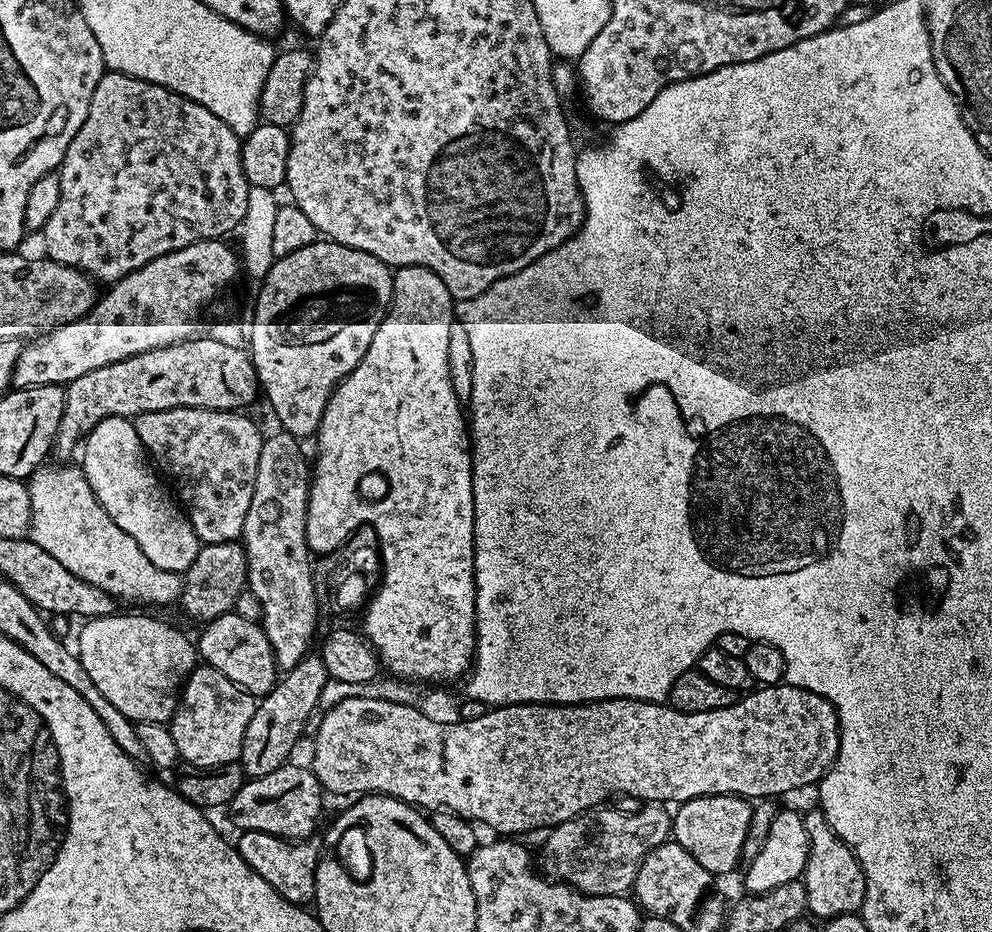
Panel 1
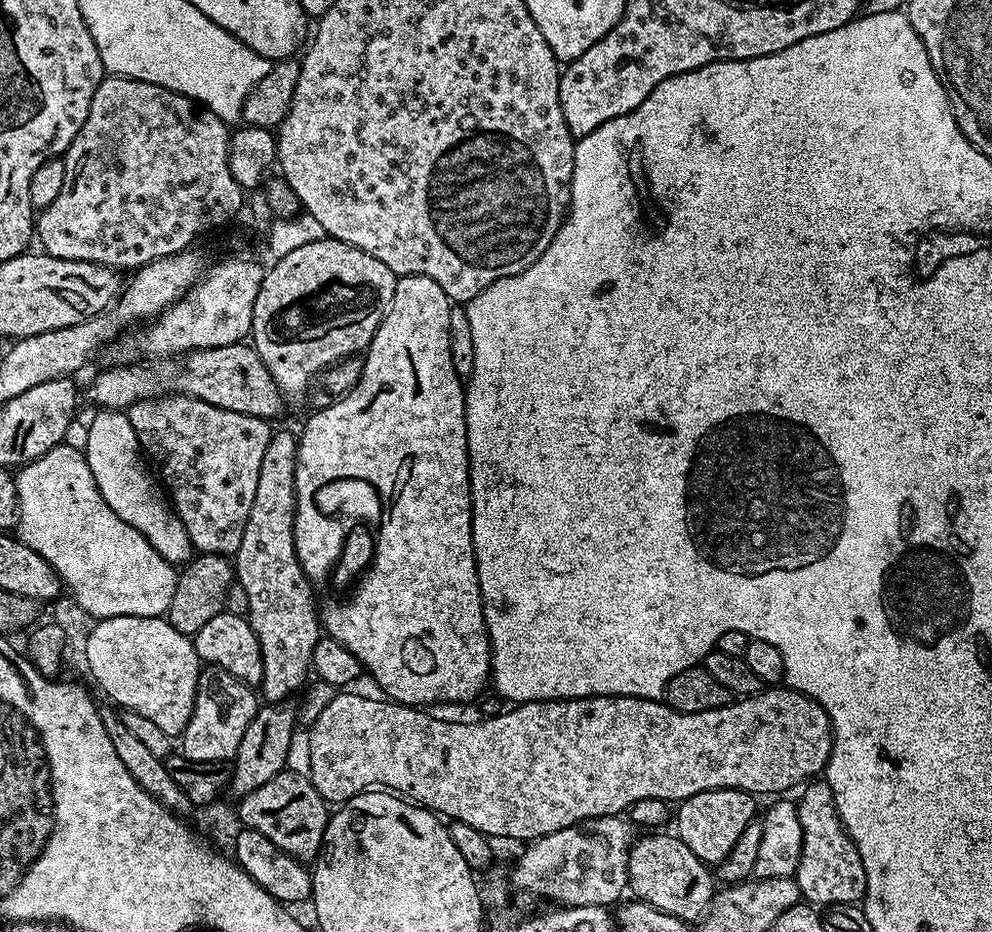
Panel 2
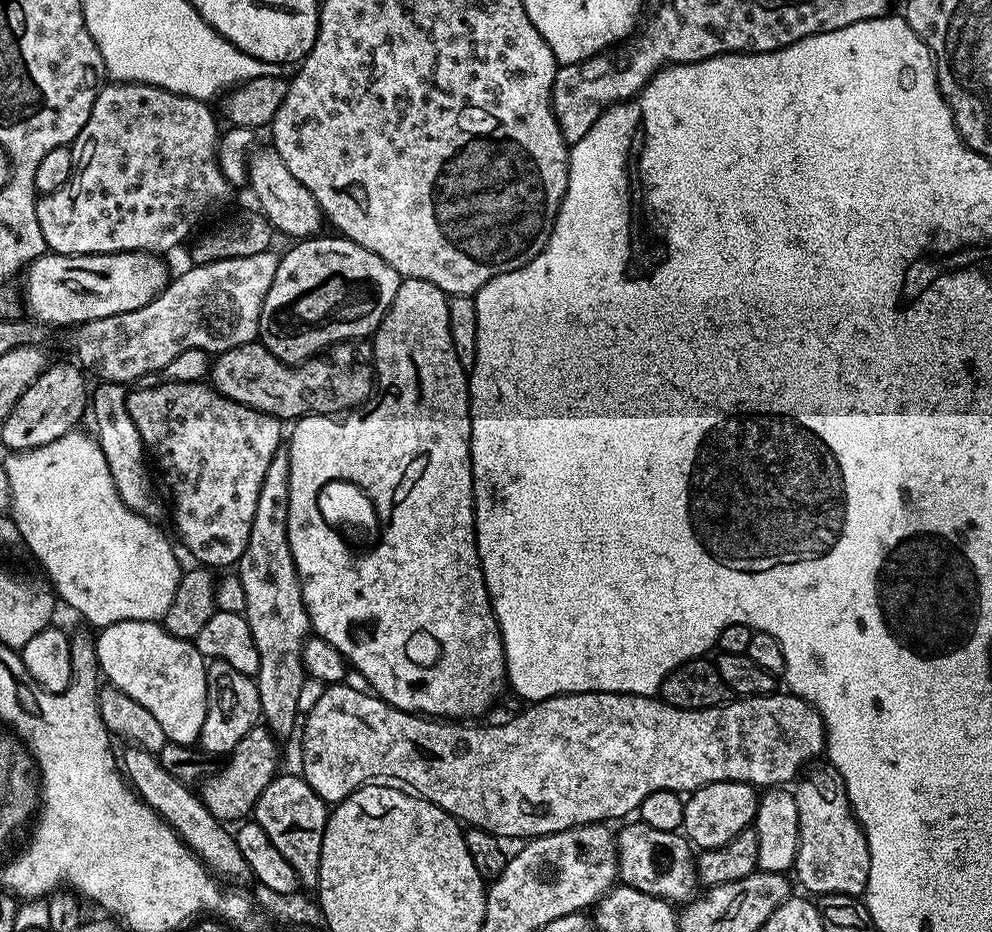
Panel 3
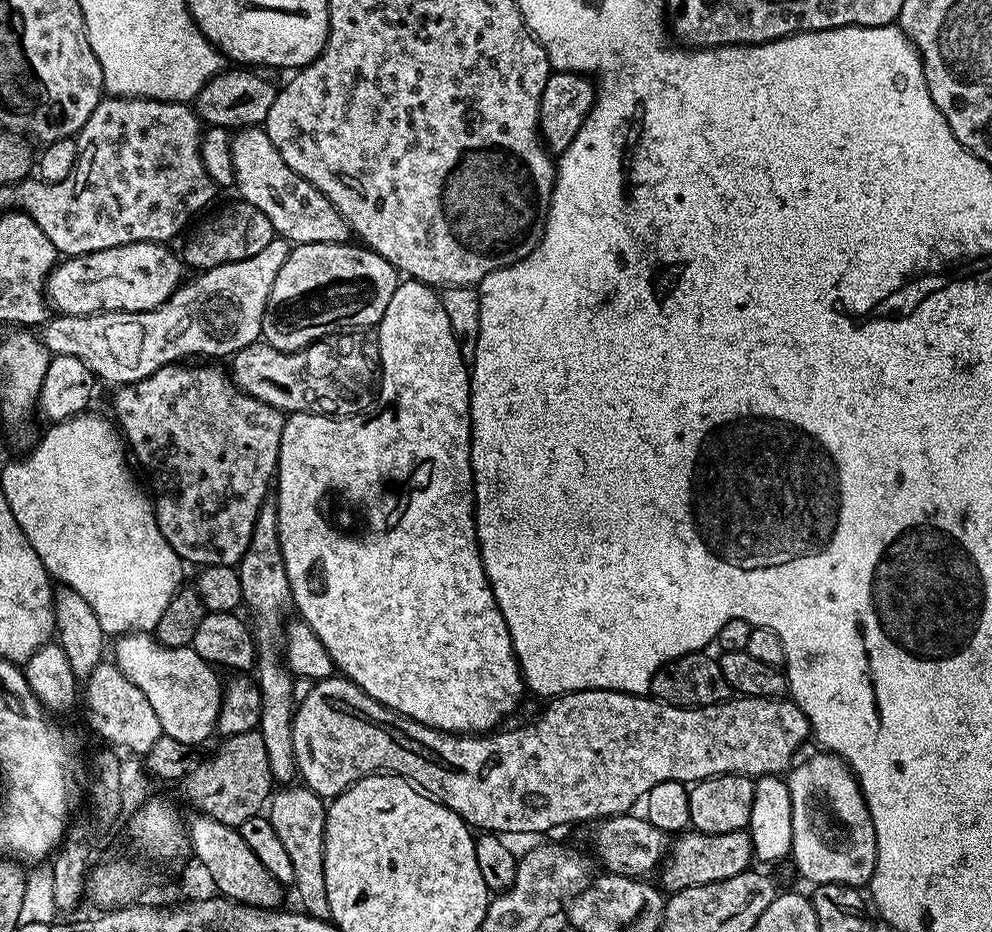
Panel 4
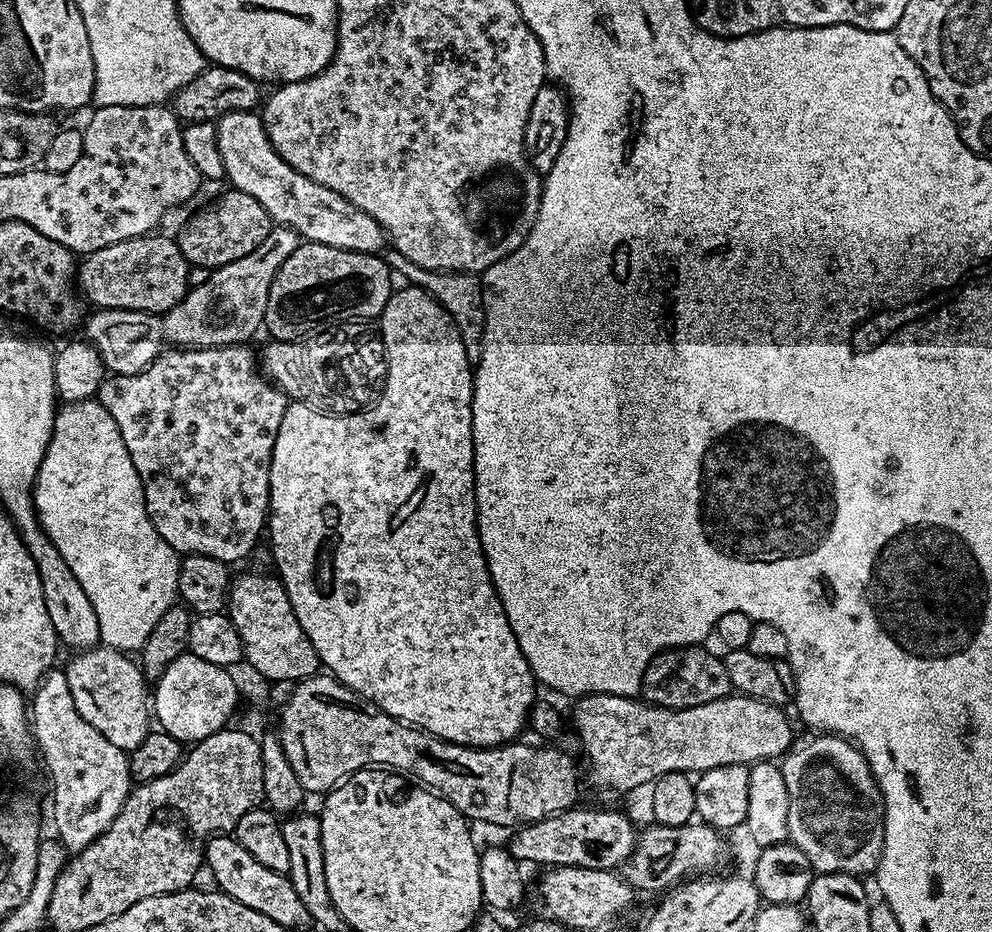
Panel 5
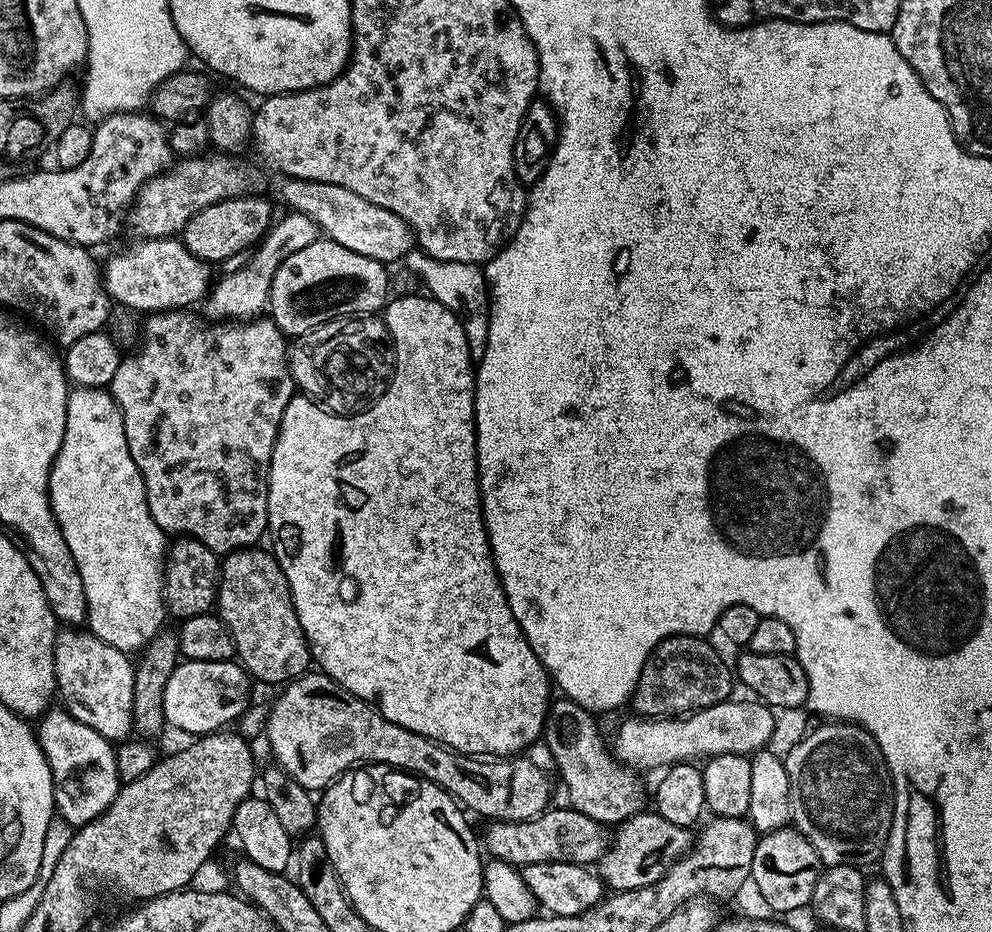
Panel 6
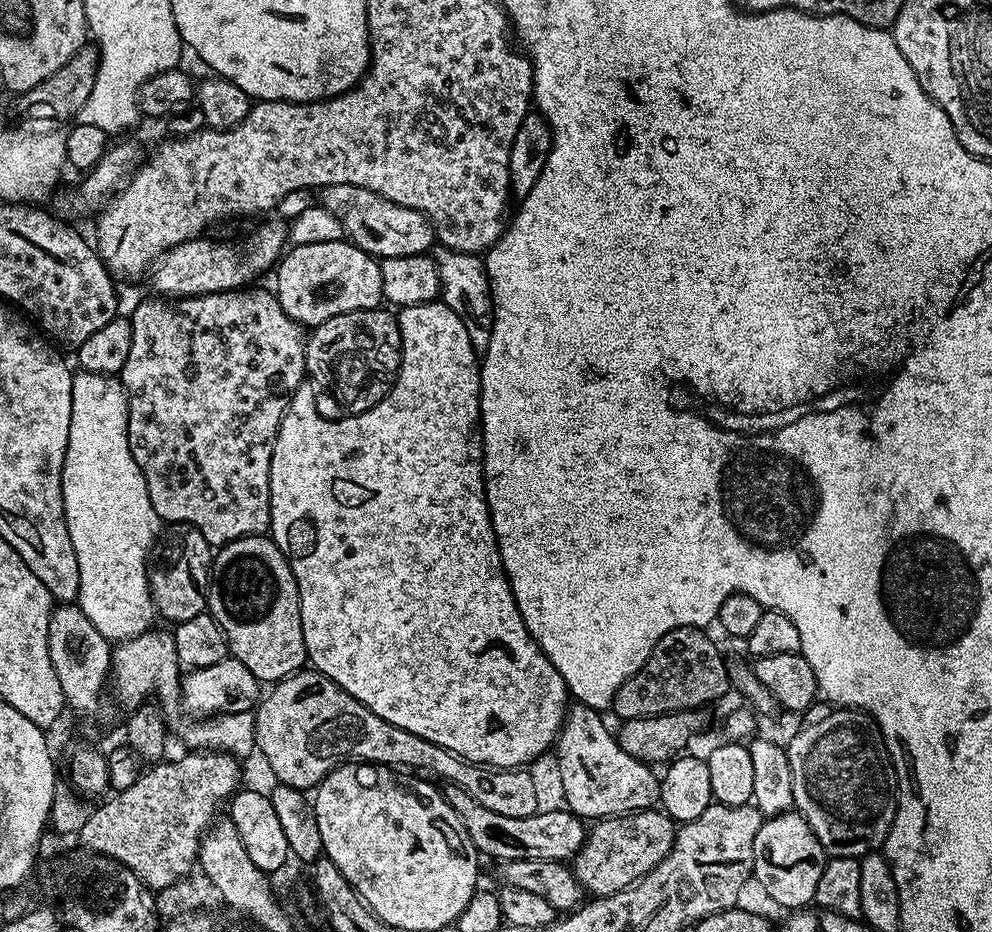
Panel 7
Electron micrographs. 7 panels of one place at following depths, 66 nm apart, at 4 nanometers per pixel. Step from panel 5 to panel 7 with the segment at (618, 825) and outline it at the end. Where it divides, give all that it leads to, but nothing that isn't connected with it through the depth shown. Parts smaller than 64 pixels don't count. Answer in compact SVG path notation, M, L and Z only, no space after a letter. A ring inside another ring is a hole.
M451 782L443 785L442 791L448 805L460 815L466 826L466 834L470 834L470 842L474 842L481 857L488 856L495 862L517 860L518 858L546 858L568 862L584 845L586 835L585 821L569 810L562 812L544 812L538 810L526 818L510 818L507 814L498 814L495 810L486 810L482 802L478 802L466 790L462 790Z

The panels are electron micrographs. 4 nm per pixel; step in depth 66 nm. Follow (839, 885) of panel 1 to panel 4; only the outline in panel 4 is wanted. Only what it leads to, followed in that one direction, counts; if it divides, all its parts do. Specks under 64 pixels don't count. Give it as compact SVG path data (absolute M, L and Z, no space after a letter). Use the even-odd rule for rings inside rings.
M827 750L817 753L817 756L812 756L809 760L801 759L786 776L794 814L791 859L796 859L796 868L809 880L809 885L845 884L851 888L863 889L871 885L876 869L876 835L870 810L864 801L860 784L848 764Z

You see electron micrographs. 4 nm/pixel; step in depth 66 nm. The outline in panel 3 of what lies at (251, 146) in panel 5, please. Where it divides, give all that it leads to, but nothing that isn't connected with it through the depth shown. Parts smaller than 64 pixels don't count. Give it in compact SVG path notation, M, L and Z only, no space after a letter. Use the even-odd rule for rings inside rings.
M271 146L257 147L248 157L247 187L256 195L255 207L269 221L277 233L285 232L292 238L311 238L321 231L322 213L314 194L286 170L286 162Z

